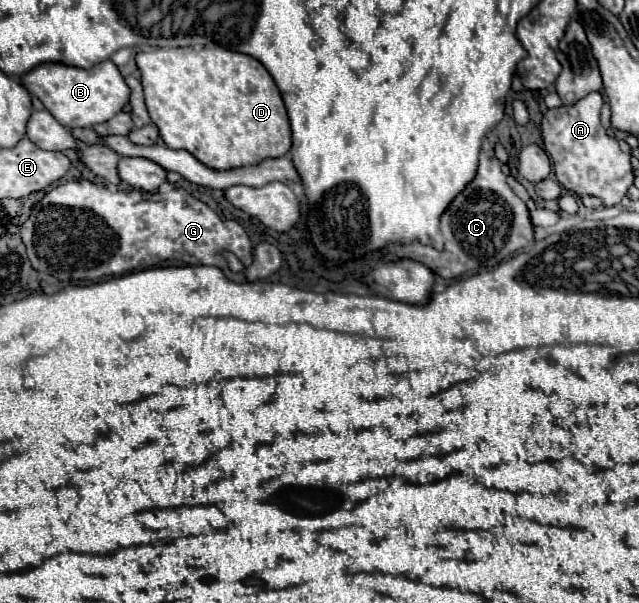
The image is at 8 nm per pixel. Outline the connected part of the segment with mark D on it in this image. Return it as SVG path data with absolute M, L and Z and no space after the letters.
M169 48L139 52L137 66L141 70L147 112L169 148L187 150L213 170L253 166L265 158L281 158L291 150L291 124L281 92L265 66L253 56L225 48L203 48L199 52L193 48Z

